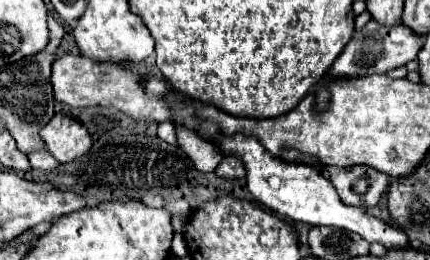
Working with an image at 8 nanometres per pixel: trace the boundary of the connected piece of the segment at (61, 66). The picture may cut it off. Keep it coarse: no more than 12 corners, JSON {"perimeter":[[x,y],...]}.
{"perimeter":[[83,55],[53,61],[53,97],[69,107],[117,107],[171,121],[135,73]]}

